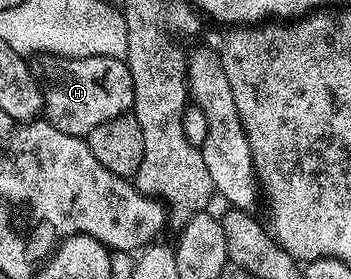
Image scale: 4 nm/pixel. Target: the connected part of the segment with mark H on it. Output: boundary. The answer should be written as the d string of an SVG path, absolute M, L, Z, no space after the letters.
M37 53L28 62L37 86L41 90L43 117L72 137L88 138L89 132L99 127L99 123L107 123L107 119L115 119L119 115L130 112L133 108L133 84L131 71L126 62L119 57L57 57L54 53Z

